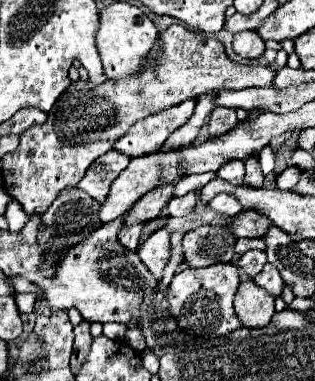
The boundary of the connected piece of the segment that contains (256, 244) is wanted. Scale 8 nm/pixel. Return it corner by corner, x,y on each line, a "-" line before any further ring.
236,239
236,245
234,245
236,253
242,255
248,249
264,249
264,241
262,239

